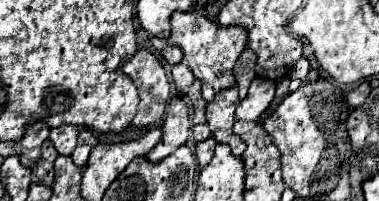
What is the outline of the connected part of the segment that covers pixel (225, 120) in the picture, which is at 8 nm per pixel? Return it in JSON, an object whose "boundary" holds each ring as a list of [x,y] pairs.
{"boundary":[[[235,85],[219,91],[213,97],[213,101],[207,103],[207,121],[213,137],[217,143],[227,143],[233,155],[243,153],[243,141],[233,133],[237,103],[239,103],[239,93],[235,91]]]}

